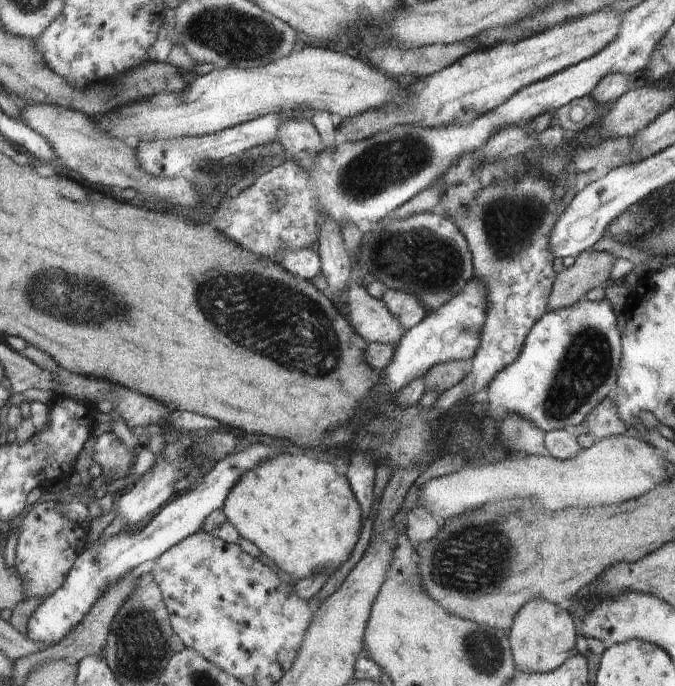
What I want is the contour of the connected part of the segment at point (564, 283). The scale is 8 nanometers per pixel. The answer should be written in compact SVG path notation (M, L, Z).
M584 252L570 268L560 272L552 288L550 308L570 308L590 290L601 287L610 277L614 256L608 252Z

